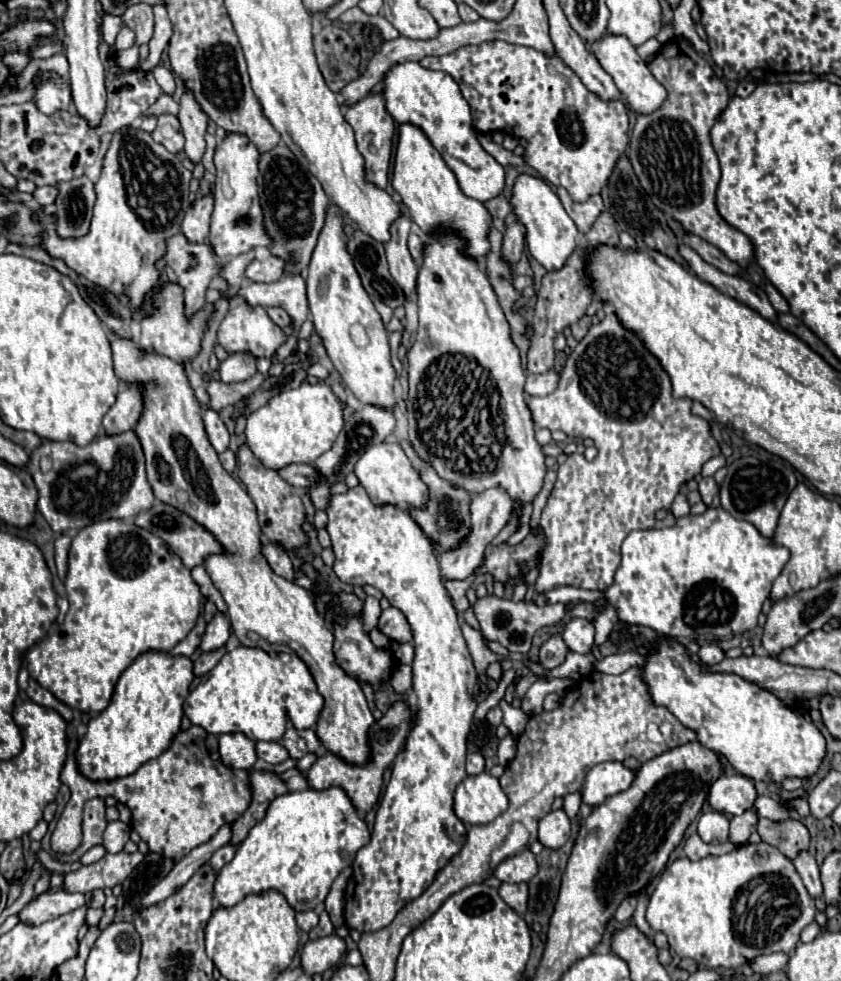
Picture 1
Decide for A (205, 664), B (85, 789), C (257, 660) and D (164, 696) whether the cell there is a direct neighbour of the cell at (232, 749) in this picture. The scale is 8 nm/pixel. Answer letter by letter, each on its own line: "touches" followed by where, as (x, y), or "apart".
A: apart
B: touches (233, 767)
C: touches (241, 733)
D: apart

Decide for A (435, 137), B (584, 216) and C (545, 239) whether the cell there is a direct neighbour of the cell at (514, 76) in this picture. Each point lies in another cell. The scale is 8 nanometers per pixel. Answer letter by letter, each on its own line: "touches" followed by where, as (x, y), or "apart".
A: touches (459, 89)
B: touches (571, 196)
C: touches (547, 182)

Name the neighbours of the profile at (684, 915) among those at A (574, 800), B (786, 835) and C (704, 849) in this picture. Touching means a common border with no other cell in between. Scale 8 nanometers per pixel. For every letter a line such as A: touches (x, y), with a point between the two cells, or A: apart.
A: apart
B: touches (777, 848)
C: touches (710, 855)

